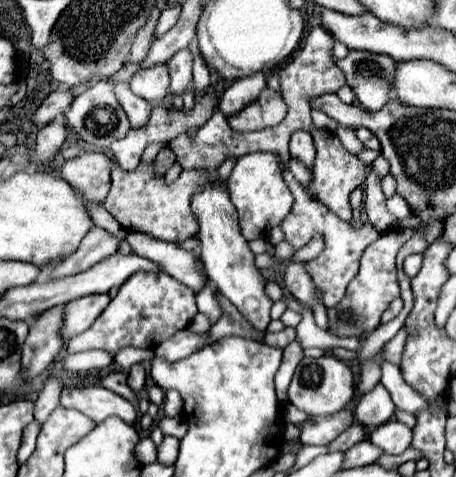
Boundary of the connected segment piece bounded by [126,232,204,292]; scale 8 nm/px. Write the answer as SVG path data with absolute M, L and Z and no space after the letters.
M128 232L126 236L128 244L132 246L132 252L138 256L144 256L164 268L172 278L178 282L186 284L194 292L200 292L204 286L204 276L196 268L196 256L194 252L182 250L174 242L164 242L164 240L154 240L148 234L142 232Z

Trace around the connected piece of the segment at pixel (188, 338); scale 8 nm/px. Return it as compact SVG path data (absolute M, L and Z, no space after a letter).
M186 328L186 330L176 332L176 336L164 340L154 350L154 356L162 358L166 362L176 362L176 360L182 360L182 358L190 356L192 352L196 352L202 342L206 342L206 334L194 334Z

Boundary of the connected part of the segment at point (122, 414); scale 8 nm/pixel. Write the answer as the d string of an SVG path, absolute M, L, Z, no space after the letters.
M70 386L62 390L60 404L64 408L74 408L92 418L94 422L102 422L110 416L122 418L126 424L136 424L138 412L136 408L124 400L122 396L102 388L102 386Z

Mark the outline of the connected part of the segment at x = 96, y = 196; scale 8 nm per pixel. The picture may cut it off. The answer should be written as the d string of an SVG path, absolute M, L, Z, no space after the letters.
M84 152L68 160L60 174L88 202L104 204L110 190L110 160L102 152Z

